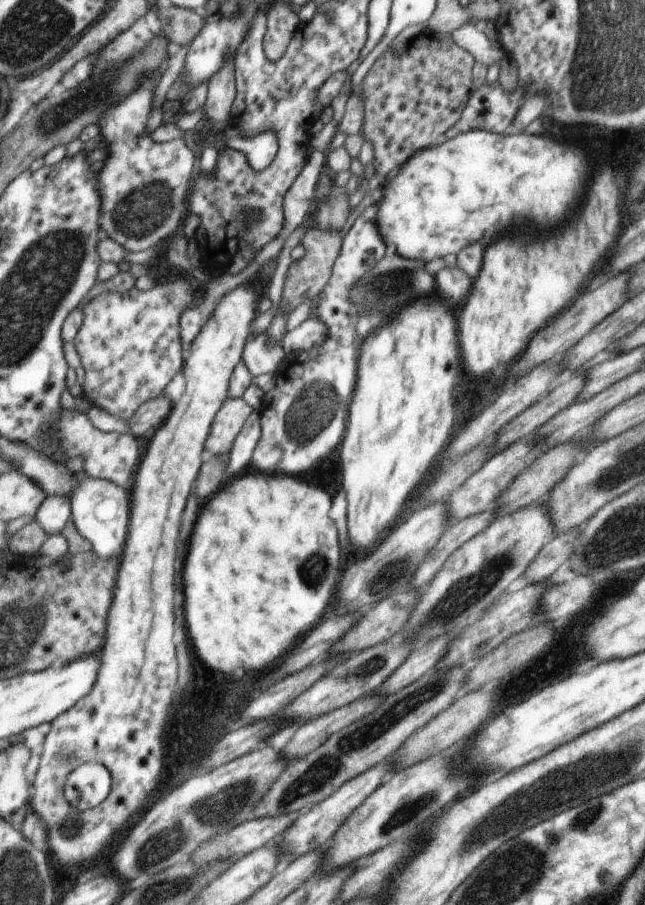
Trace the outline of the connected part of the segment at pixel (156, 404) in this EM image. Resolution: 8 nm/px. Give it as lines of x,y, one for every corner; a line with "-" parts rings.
159,397
152,401
147,401
128,420
131,435
136,438
144,436
151,439
157,429
169,418
173,403
167,398

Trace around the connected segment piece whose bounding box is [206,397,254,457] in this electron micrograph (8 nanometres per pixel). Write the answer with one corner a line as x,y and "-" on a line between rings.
227,398
212,424
207,442
207,456
229,455
234,442
254,408
243,398

